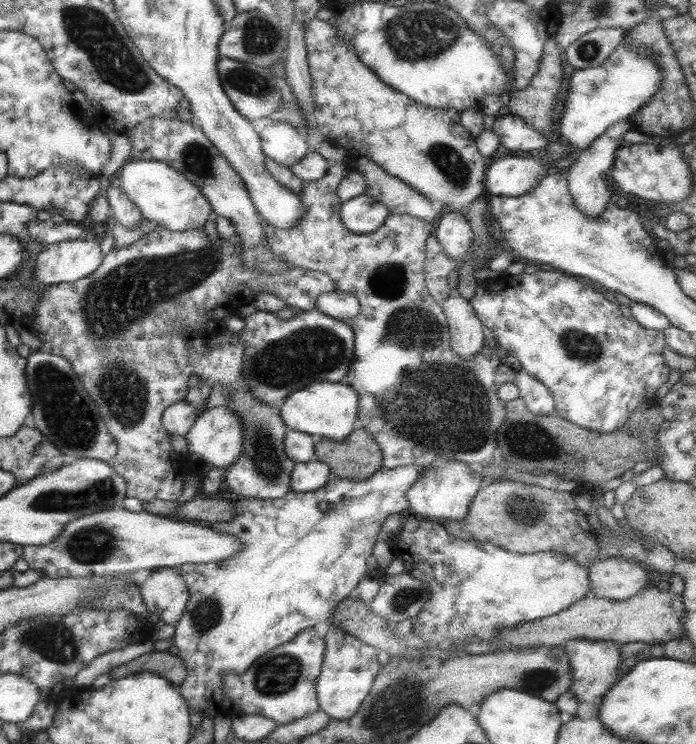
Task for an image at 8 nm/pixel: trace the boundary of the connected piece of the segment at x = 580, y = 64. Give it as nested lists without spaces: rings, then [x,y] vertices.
[[[597,28],[593,32],[587,32],[579,36],[565,52],[565,62],[573,66],[575,70],[599,66],[605,62],[605,58],[613,52],[613,48],[623,40],[627,32],[623,28]]]

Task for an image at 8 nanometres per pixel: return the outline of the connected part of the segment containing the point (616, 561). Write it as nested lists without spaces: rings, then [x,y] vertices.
[[[603,558],[587,566],[589,590],[585,598],[607,598],[611,602],[623,602],[647,588],[649,572],[637,562],[627,558]]]

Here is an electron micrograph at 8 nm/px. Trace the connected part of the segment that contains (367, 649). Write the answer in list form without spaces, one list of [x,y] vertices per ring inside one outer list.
[[[335,626],[327,628],[323,636],[323,644],[325,644],[323,664],[315,682],[317,706],[333,720],[347,720],[359,710],[363,698],[369,694],[371,684],[381,668],[377,664],[377,650],[373,650],[371,646],[359,642],[357,638],[345,634]]]

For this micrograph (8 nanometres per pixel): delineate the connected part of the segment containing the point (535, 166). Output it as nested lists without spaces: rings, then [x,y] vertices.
[[[505,156],[489,164],[483,184],[489,196],[517,198],[529,192],[541,176],[547,176],[547,168],[541,164],[541,160]]]

